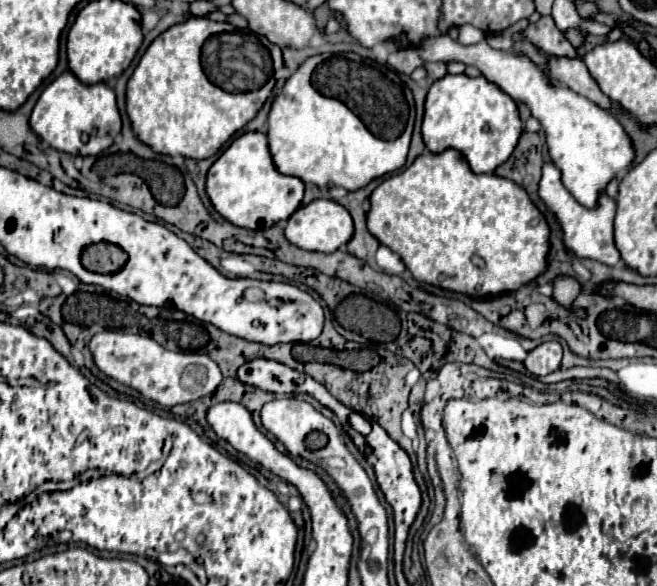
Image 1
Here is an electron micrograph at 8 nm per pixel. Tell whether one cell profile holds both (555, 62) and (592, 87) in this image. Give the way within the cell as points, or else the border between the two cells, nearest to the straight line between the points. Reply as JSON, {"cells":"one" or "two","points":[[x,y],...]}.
{"cells":"one","points":[[570,72]]}

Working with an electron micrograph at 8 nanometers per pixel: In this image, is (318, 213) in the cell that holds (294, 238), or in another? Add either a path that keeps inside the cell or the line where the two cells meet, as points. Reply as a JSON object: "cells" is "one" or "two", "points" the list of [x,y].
{"cells":"one","points":[[313,215]]}

